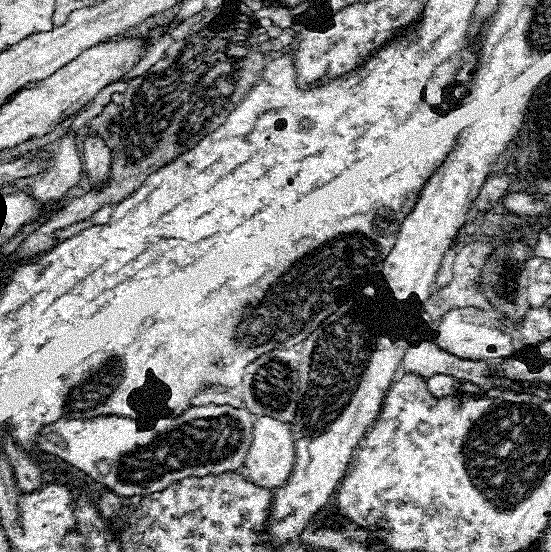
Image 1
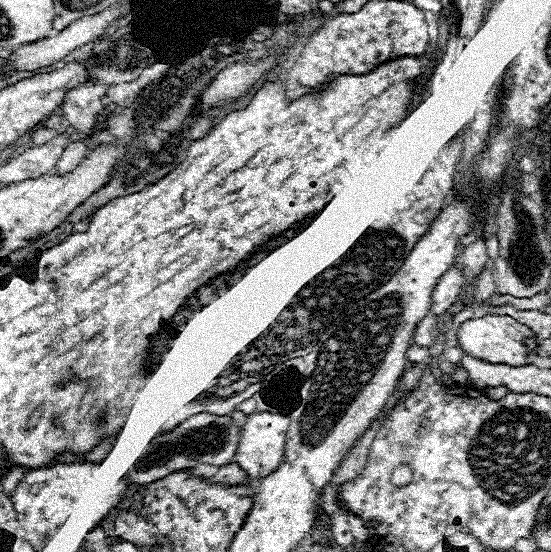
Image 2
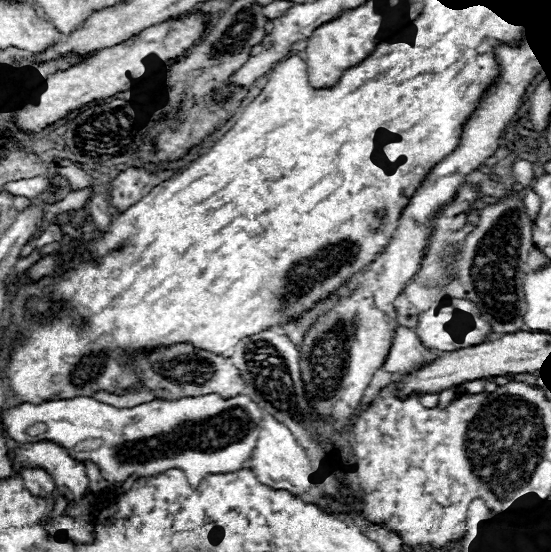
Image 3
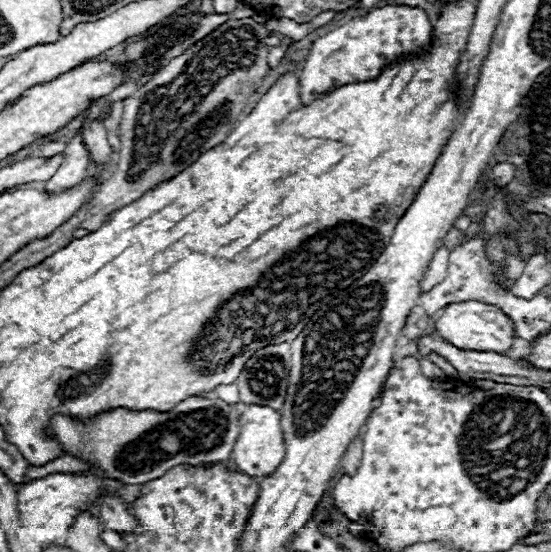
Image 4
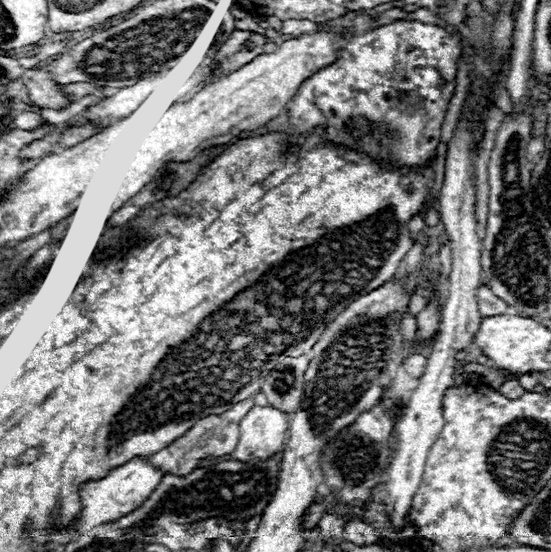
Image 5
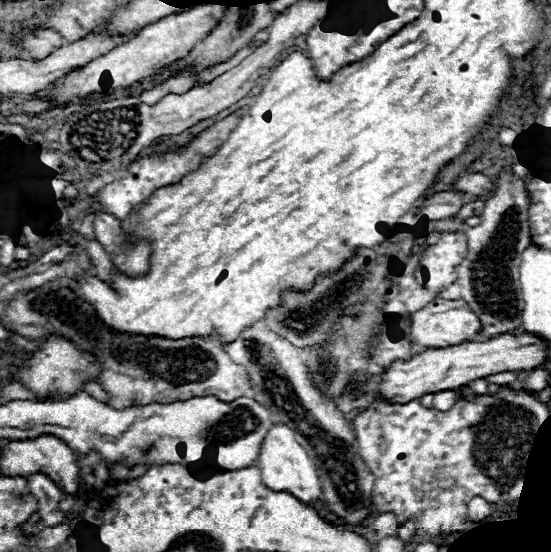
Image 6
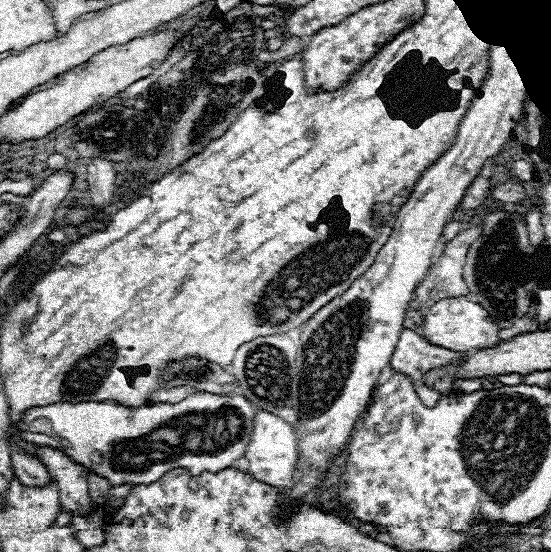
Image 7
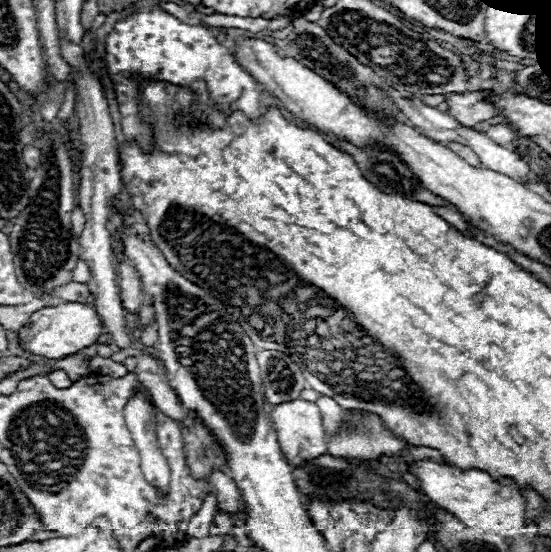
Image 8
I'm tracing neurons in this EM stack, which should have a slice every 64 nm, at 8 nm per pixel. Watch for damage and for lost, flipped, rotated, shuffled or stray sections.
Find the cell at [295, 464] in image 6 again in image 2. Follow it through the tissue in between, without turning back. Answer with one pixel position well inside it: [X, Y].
[260, 449]

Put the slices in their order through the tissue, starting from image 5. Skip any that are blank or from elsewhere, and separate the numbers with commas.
5, 8, 2, 4, 1, 7, 3, 6

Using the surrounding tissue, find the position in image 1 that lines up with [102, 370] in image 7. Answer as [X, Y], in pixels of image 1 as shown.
[109, 381]

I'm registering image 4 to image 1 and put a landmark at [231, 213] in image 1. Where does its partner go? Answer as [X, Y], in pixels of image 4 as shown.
[236, 220]

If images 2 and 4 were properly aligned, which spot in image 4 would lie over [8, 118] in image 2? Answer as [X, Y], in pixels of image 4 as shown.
[15, 124]

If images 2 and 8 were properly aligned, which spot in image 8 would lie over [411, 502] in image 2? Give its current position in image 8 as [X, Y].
[145, 497]

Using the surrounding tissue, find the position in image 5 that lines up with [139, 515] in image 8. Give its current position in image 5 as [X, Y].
[422, 521]

